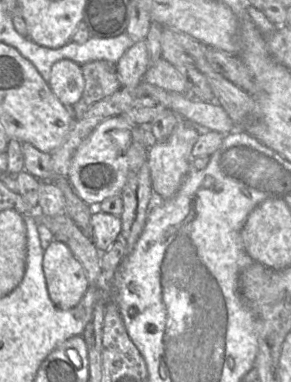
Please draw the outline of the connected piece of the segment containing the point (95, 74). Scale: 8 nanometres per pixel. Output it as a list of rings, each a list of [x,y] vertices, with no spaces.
[[[96,60],[81,65],[85,87],[80,99],[70,108],[74,118],[80,118],[94,103],[115,93],[121,84],[116,65]]]

